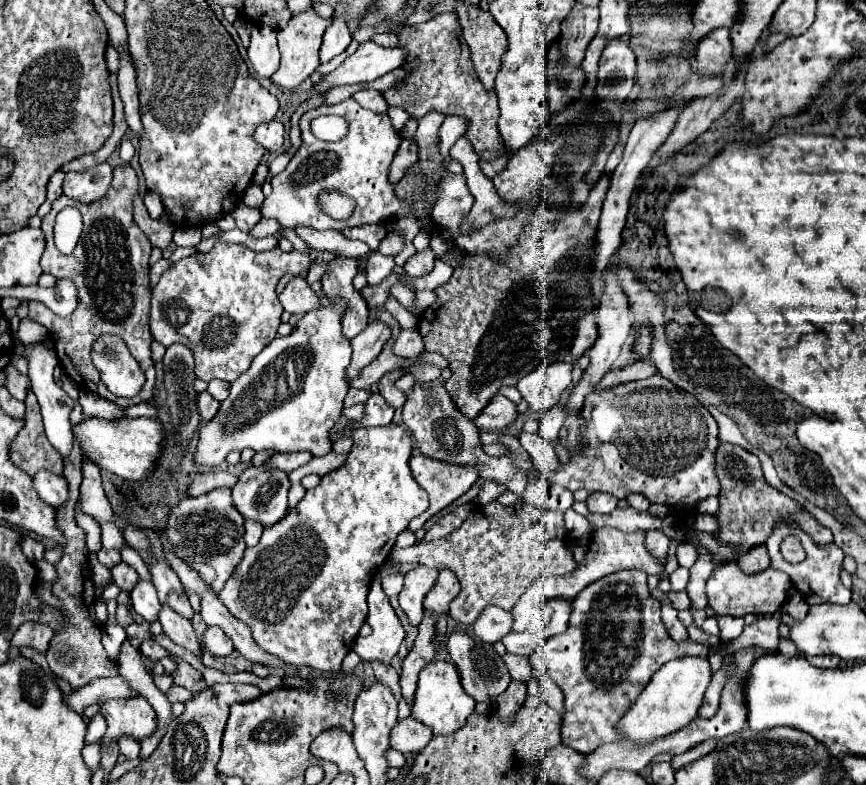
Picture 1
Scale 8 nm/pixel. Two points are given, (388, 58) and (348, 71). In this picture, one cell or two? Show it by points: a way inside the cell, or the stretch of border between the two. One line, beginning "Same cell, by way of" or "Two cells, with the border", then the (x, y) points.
Same cell, by way of (383, 58)

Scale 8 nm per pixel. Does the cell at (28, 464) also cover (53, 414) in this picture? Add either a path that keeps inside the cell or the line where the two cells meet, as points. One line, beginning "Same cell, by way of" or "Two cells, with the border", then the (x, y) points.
Two cells, with the border (31, 390), (36, 395), (37, 402), (41, 407), (41, 418), (43, 418), (45, 434), (63, 459)

